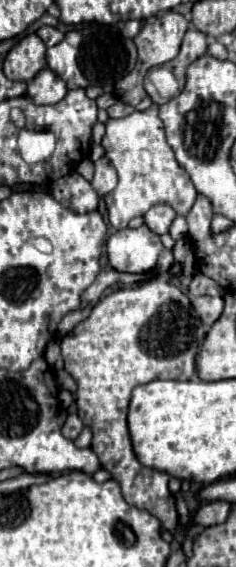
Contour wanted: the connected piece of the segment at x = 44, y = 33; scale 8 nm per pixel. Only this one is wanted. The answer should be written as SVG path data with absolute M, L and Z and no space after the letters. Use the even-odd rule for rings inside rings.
M40 27L36 33L46 43L46 47L52 47L52 45L56 45L56 43L60 43L64 39L64 33L58 31L56 27Z

